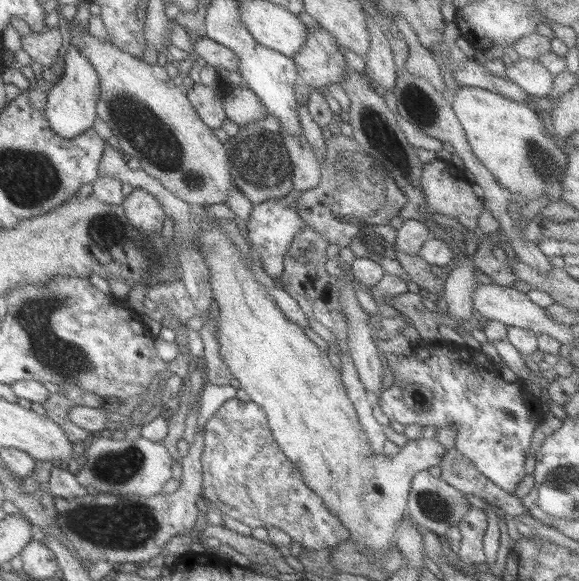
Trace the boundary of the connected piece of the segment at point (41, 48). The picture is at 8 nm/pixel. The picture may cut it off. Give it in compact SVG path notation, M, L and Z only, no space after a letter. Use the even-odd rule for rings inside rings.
M57 28L41 29L39 32L29 30L20 37L20 49L45 70L54 63L60 43L62 37Z

